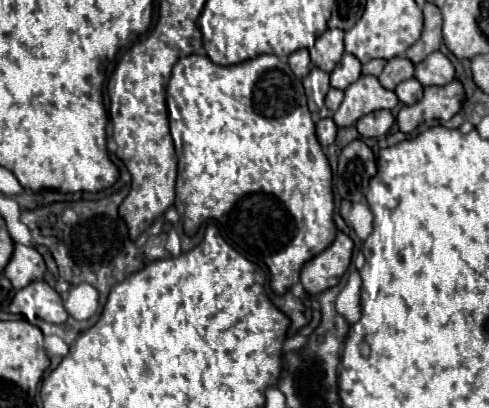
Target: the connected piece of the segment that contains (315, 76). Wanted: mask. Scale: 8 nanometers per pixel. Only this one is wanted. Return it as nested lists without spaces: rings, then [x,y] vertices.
[[[312,67],[308,77],[304,77],[304,89],[308,97],[308,109],[312,115],[318,115],[320,107],[324,105],[324,97],[330,89],[330,75],[322,69]]]

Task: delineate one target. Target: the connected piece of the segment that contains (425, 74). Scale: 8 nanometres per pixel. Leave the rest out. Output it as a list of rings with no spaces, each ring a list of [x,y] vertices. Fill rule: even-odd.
[[[434,51],[424,61],[420,61],[416,65],[414,77],[418,77],[418,81],[424,87],[428,87],[428,85],[446,85],[448,81],[454,79],[454,65],[444,53]]]

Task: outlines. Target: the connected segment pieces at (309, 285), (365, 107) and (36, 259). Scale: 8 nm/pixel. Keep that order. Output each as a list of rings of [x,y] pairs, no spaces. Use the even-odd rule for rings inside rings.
[[[338,233],[334,243],[304,263],[300,273],[300,283],[306,293],[318,295],[334,285],[338,285],[340,277],[346,273],[350,265],[354,243],[346,233]]]
[[[362,75],[354,81],[344,95],[342,105],[334,113],[334,123],[338,127],[350,127],[360,117],[376,111],[376,109],[394,109],[398,105],[398,97],[394,91],[388,91],[380,85],[380,81],[372,75]]]
[[[16,245],[14,255],[4,273],[12,281],[14,289],[22,289],[32,281],[42,279],[44,271],[46,271],[46,263],[32,245]]]

